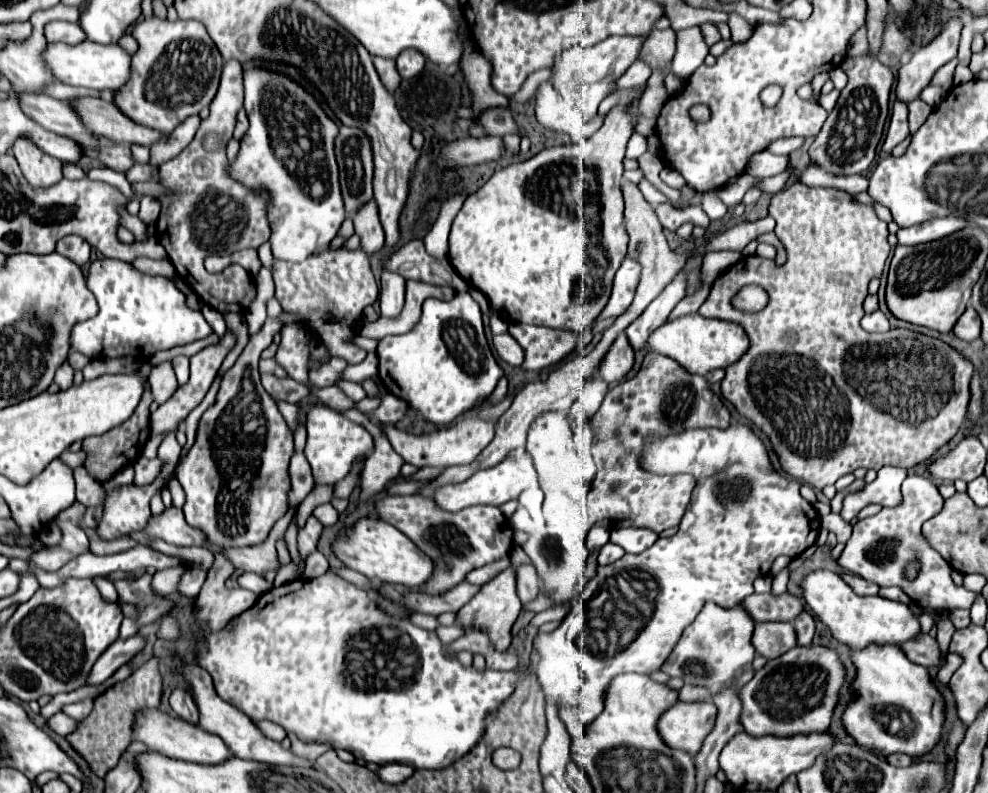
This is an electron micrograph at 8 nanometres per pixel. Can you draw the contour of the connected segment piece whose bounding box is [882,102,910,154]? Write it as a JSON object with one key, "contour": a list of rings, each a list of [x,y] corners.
{"contour":[[[894,102],[892,118],[890,118],[890,128],[888,128],[888,134],[886,134],[882,150],[890,154],[892,148],[896,144],[900,144],[908,134],[910,134],[910,130],[908,130],[908,106],[902,104],[902,102]]]}

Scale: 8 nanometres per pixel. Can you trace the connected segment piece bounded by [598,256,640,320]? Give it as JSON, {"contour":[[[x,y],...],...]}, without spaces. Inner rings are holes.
{"contour":[[[626,256],[620,270],[616,272],[610,302],[606,304],[606,310],[602,312],[602,318],[598,318],[598,320],[620,316],[632,304],[638,280],[640,280],[640,264],[634,258]]]}

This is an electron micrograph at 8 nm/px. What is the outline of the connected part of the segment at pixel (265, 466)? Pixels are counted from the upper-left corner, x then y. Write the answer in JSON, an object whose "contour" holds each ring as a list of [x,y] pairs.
{"contour":[[[282,312],[278,318],[266,318],[264,326],[250,338],[248,346],[238,356],[236,364],[222,376],[216,402],[202,414],[198,436],[186,458],[180,462],[176,478],[186,492],[184,518],[192,528],[198,528],[206,536],[206,544],[220,548],[242,548],[256,546],[268,538],[268,532],[288,512],[288,462],[294,454],[292,430],[282,418],[276,400],[262,388],[258,374],[258,360],[262,350],[272,344],[272,338],[286,324],[296,324],[300,318],[296,314]]]}

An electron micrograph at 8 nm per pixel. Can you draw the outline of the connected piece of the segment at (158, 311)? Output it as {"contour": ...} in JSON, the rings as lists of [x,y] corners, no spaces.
{"contour":[[[102,258],[90,264],[86,284],[96,296],[100,310],[94,318],[74,326],[70,342],[72,350],[90,358],[118,358],[130,354],[134,358],[150,358],[156,350],[190,344],[212,334],[212,328],[204,320],[202,312],[190,310],[186,306],[186,296],[168,278],[148,276],[122,260]]]}

